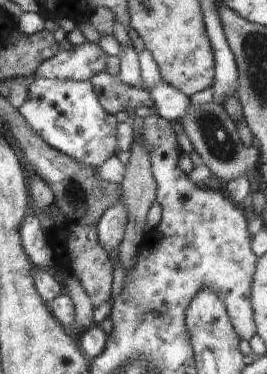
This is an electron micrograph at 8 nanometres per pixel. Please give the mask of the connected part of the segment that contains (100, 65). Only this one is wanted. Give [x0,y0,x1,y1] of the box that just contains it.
[37,41,108,81]

